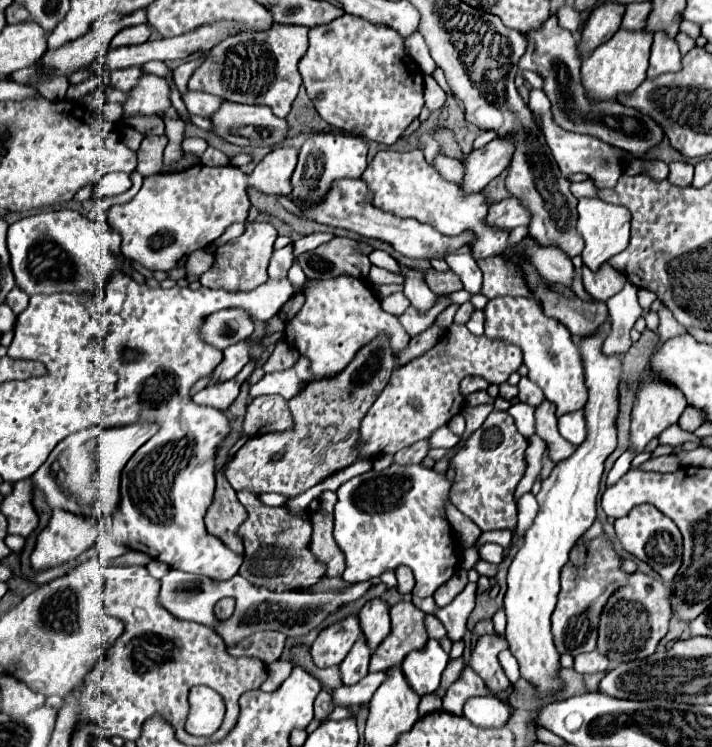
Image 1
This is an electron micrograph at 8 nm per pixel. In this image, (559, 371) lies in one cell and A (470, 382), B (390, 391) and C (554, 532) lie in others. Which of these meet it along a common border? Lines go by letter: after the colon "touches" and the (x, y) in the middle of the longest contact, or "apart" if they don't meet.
A: apart
B: touches (507, 343)
C: touches (583, 371)

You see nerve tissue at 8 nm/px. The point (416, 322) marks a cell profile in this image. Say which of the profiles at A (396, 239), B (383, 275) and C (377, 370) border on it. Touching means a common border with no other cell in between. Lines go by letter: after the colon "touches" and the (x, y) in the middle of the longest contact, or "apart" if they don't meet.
A: apart
B: apart
C: apart

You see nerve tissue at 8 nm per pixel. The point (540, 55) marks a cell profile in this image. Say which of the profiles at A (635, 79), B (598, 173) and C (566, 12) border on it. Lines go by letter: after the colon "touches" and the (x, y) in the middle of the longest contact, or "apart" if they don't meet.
A: touches (584, 89)
B: touches (574, 131)
C: touches (562, 25)

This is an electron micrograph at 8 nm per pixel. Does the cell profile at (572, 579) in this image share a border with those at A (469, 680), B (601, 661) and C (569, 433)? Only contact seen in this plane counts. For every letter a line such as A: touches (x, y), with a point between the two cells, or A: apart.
A: apart
B: touches (584, 653)
C: apart

